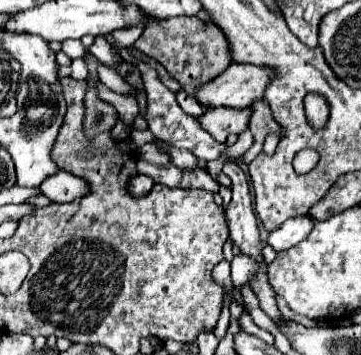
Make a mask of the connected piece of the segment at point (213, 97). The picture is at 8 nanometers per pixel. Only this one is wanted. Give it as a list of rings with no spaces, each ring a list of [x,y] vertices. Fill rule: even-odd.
[[[232,63],[224,73],[212,79],[212,83],[200,85],[194,97],[202,107],[246,109],[264,95],[270,77],[272,71],[266,67]]]

